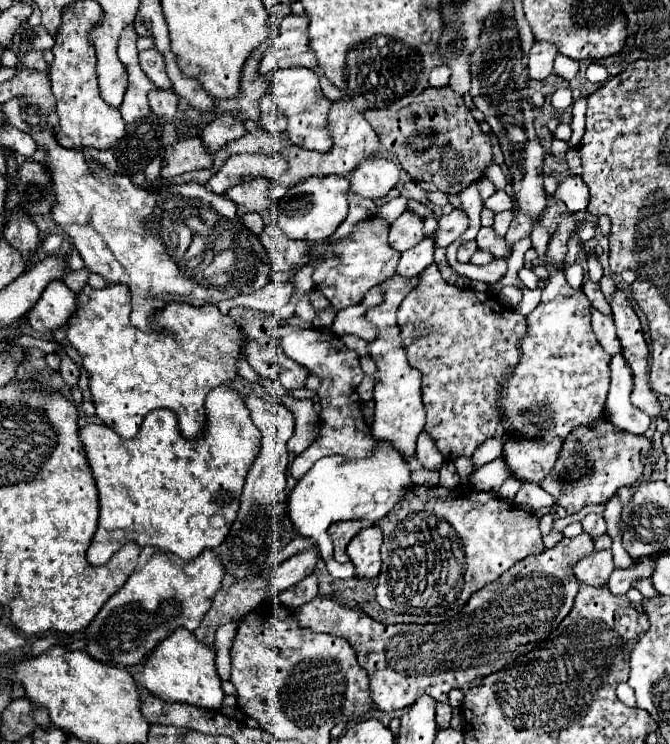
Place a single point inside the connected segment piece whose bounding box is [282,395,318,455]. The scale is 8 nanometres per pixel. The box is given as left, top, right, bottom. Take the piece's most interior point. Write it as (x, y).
(306, 420)

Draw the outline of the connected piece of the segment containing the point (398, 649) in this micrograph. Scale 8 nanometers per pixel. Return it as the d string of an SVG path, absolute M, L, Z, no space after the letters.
M586 533L574 539L562 539L552 549L546 549L544 553L536 557L526 557L524 561L510 567L496 581L476 591L458 615L454 615L452 619L444 623L436 623L436 625L432 623L428 625L384 625L368 617L362 609L350 609L322 595L298 607L296 617L302 627L308 627L312 631L332 633L332 635L338 635L350 641L350 645L354 647L358 655L358 663L366 669L370 677L372 701L380 711L390 713L396 709L410 707L424 693L434 697L438 703L448 703L448 693L452 689L458 689L464 683L470 683L474 679L482 679L494 671L500 671L502 667L510 665L524 653L530 653L532 647L544 641L562 623L562 619L572 611L574 597L578 593L578 581L574 577L572 567L574 563L578 563L578 559L590 555L592 551L594 551L594 541Z

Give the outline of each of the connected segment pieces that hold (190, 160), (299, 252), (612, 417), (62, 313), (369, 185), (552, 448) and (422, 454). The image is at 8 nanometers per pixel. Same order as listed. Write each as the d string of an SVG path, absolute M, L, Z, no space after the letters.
M188 137L176 141L174 147L166 147L164 155L164 167L160 171L160 177L170 179L194 169L208 169L212 167L212 155L206 153L204 143L200 137Z
M270 209L264 213L264 225L266 227L260 235L260 241L268 251L268 259L272 267L270 277L274 281L292 281L296 269L306 263L306 253L310 251L310 245L304 241L288 239L282 233L282 229L274 223Z
M614 355L610 369L612 369L612 381L610 381L610 393L606 401L608 421L632 435L644 435L652 419L630 403L632 375L626 359L622 355Z
M62 281L50 283L36 305L28 311L28 321L32 329L40 333L50 333L68 323L76 311L76 293L72 293Z
M366 159L350 173L350 189L366 199L382 199L398 185L400 169L388 159Z
M504 435L506 463L520 463L520 469L512 465L510 471L532 483L540 483L550 473L558 459L560 449L562 449L560 439L542 445L542 441L538 439L514 439L510 435Z
M420 433L420 435L418 435L416 459L418 459L418 463L420 463L422 467L428 467L428 469L438 469L438 467L442 467L442 463L444 463L440 451L436 449L434 439L430 439L430 435L426 435L426 433Z

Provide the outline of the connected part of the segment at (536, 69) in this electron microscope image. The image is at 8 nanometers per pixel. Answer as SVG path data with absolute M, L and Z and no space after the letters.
M534 43L530 53L528 53L528 73L530 79L540 79L544 81L550 73L552 73L552 65L554 59L558 55L558 47L554 47L552 43Z

